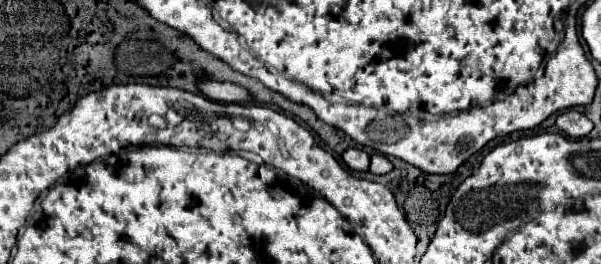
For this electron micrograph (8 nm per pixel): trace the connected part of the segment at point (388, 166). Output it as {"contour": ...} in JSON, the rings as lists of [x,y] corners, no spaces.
{"contour":[[[372,155],[372,159],[370,159],[370,173],[382,175],[382,173],[388,173],[388,171],[392,171],[392,163],[384,155]]]}

